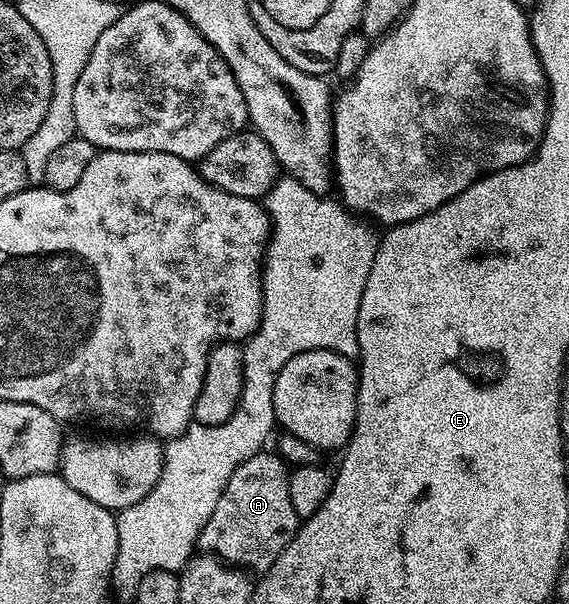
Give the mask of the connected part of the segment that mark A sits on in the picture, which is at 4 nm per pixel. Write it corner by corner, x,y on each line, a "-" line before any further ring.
268,451
246,458
230,474
230,482
226,482
226,490
222,490
222,498
218,498
218,506
214,506
214,514
210,514
210,522
206,522
198,541
205,553
244,570
268,569
302,523
294,506
288,504
289,465
275,451

